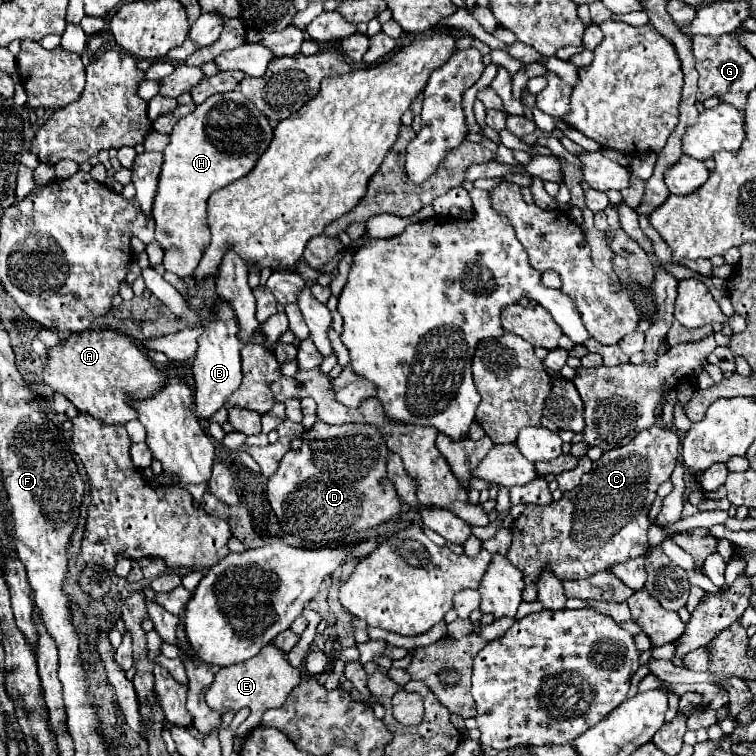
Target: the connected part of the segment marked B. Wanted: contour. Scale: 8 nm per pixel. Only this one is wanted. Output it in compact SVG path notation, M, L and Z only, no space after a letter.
M215 305L217 321L209 323L199 337L199 349L193 359L191 371L195 379L195 413L199 419L209 421L217 409L221 409L227 397L241 385L241 343L237 339L237 321L233 319L233 311L229 305Z

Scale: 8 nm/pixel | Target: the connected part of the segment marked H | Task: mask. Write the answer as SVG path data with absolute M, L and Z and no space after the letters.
M241 91L211 95L197 105L193 113L179 119L169 135L169 145L163 151L163 167L153 199L155 239L161 243L165 257L163 267L179 277L191 277L205 243L209 229L205 223L207 199L217 189L245 177L269 147L273 129L265 115L247 101Z

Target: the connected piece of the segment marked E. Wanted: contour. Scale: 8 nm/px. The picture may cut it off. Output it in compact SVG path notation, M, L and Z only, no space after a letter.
M269 645L265 647L265 651L261 651L261 655L257 655L257 659L249 659L245 663L237 663L233 667L225 667L219 669L215 673L215 681L207 691L207 705L217 711L217 713L227 713L227 711L239 711L243 707L249 707L251 713L249 717L239 725L237 735L246 737L261 725L261 717L267 709L271 707L281 707L287 699L287 695L301 683L301 671L291 667L289 661L285 659L285 655L275 647Z

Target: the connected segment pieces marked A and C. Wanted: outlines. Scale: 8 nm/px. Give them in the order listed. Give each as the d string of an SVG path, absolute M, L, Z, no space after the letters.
M87 329L81 333L71 333L63 339L61 345L49 349L49 361L43 367L43 381L55 389L57 393L65 395L79 411L89 413L103 423L127 423L129 419L137 417L137 411L129 407L129 399L145 399L151 393L157 393L165 383L165 373L155 369L155 365L149 361L149 357L123 333L117 333L113 329Z
M653 425L637 439L633 439L625 447L615 447L613 451L605 451L601 459L593 461L593 469L583 475L581 483L571 489L569 493L563 493L559 501L553 501L551 505L527 505L525 511L515 519L511 527L513 543L509 547L507 559L519 567L529 579L537 581L541 569L553 571L559 579L585 579L593 573L605 571L615 563L623 563L635 557L645 555L649 541L647 541L647 529L649 519L647 513L651 509L653 499L657 497L657 489L661 483L665 483L675 465L679 463L679 437L675 431Z

